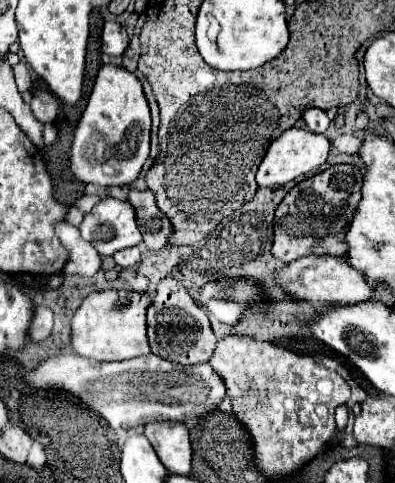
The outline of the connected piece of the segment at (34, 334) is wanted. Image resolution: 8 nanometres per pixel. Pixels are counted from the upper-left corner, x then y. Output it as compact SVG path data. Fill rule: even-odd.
M36 306L34 308L34 320L28 330L28 336L32 342L46 340L52 332L52 310L46 306Z

